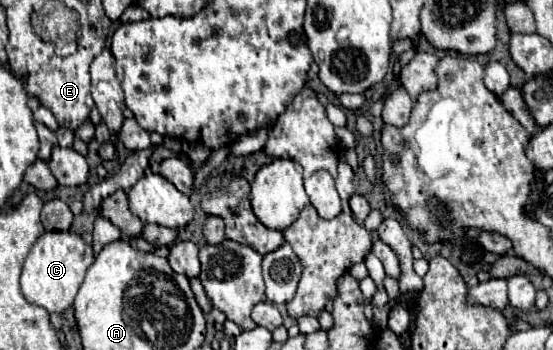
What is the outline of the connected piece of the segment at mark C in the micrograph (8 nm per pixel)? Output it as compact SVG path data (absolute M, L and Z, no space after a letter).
M45 232L35 246L31 248L21 274L21 290L23 296L43 306L47 312L61 314L65 308L69 308L75 300L75 294L93 264L93 250L89 244L83 242L83 238L75 232Z

